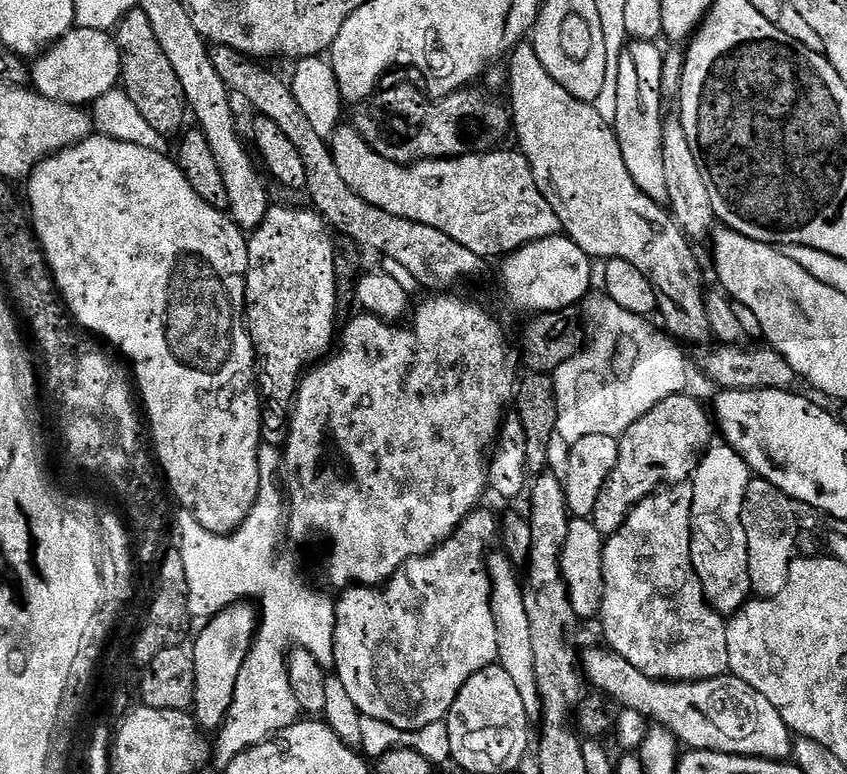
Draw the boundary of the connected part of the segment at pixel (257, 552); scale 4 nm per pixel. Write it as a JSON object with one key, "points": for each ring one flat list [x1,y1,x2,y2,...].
{"points":[[268,442,260,445,260,493,246,522,235,532,219,536,202,526,190,511,181,511,180,544,186,566,188,612,197,621,207,622,231,604,258,603,256,640,248,651,234,702,228,712,260,712,260,732,273,737,301,719,300,703,288,673,289,650,304,648,326,670,335,667,334,632,336,600,311,588,296,572,283,572,276,565,276,547,286,532,286,492,282,480,282,452]]}

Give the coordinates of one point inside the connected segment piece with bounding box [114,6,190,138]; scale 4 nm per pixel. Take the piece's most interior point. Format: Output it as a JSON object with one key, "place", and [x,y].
{"place":[147,78]}

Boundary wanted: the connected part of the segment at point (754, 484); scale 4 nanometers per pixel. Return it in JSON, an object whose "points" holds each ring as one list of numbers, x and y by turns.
{"points":[[759,478,749,482,742,510,742,526,748,543,750,582,757,597,777,596,786,587,790,565,797,555,796,536,802,529,802,524,796,521,796,511,797,505,782,490,778,490,778,486]]}

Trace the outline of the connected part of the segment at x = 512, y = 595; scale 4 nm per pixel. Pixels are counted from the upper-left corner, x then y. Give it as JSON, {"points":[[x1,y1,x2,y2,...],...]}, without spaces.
{"points":[[506,554,493,555,488,562,488,577,492,583,492,609,498,626,498,654,496,659,502,670,510,674,518,695,522,697,522,706,526,706,529,718,539,717,542,702,538,694,538,674,534,672,534,645,530,635,530,618,526,614,526,602,522,580,516,577,518,568,512,564]]}

